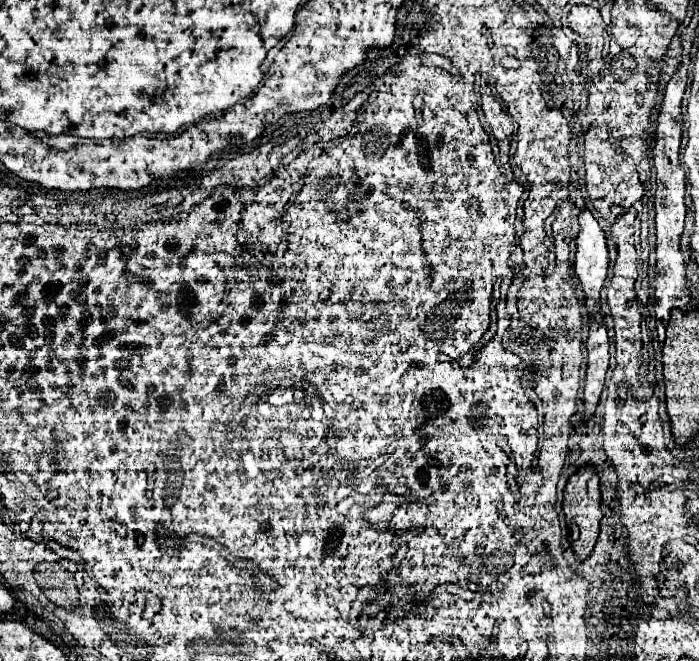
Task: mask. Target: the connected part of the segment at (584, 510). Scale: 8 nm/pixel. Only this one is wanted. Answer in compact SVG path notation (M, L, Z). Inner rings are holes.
M582 466L578 468L578 472L574 472L570 476L570 480L566 482L564 488L564 514L566 514L566 524L570 530L570 540L572 540L572 548L578 556L578 560L584 560L592 548L594 542L600 534L600 520L602 520L602 512L600 512L600 476L592 466Z

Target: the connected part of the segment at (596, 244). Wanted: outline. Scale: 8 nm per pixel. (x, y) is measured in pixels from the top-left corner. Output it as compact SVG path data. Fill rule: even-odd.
M584 208L578 216L580 234L576 238L576 274L586 296L600 294L600 288L608 274L608 248L604 230L598 220Z

